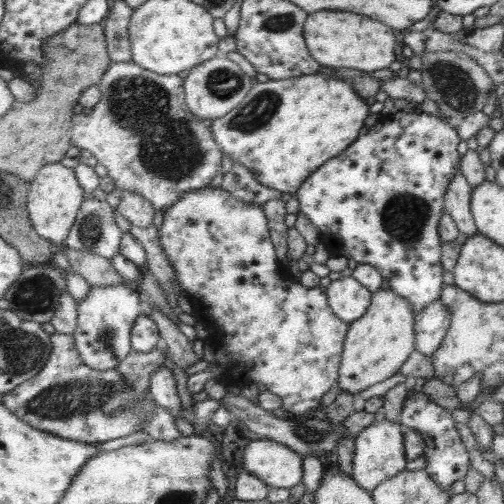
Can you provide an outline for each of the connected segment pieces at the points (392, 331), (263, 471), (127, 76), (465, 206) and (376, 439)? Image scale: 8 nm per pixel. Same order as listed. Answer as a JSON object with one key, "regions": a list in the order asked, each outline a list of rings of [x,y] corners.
{"regions":[[[[380,288],[372,293],[367,309],[361,318],[349,324],[343,340],[337,384],[353,395],[394,376],[415,349],[415,314],[405,298]]],[[[274,440],[251,441],[244,449],[243,470],[272,488],[292,488],[302,482],[303,458]]],[[[133,61],[111,62],[110,66],[103,74],[102,80],[97,84],[97,87],[102,93],[101,100],[92,107],[92,112],[90,112],[90,114],[86,116],[84,114],[75,115],[71,120],[71,146],[77,146],[78,148],[88,150],[92,156],[96,157],[98,163],[108,169],[107,176],[114,181],[116,189],[134,191],[136,195],[142,195],[144,199],[151,202],[154,211],[168,211],[168,209],[174,205],[174,202],[182,198],[182,195],[190,191],[208,187],[212,179],[221,172],[221,162],[224,154],[221,148],[219,148],[218,143],[214,140],[211,131],[211,121],[203,120],[188,110],[185,101],[183,80],[184,78],[182,79],[177,74],[156,74],[155,72],[144,70],[139,64]]],[[[457,166],[454,179],[450,181],[444,195],[444,212],[452,217],[458,231],[464,236],[474,236],[477,233],[472,211],[470,211],[472,190],[474,188],[466,181],[461,167]]],[[[383,420],[368,425],[353,440],[355,442],[354,460],[352,460],[351,477],[365,491],[371,491],[381,482],[392,478],[406,468],[406,453],[404,450],[402,424]]]]}

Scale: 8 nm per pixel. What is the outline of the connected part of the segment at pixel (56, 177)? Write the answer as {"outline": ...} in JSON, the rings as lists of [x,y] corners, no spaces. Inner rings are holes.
{"outline":[[[59,162],[42,166],[31,183],[26,204],[30,223],[38,236],[52,244],[60,245],[65,242],[86,196],[76,179],[73,168],[68,168]]]}

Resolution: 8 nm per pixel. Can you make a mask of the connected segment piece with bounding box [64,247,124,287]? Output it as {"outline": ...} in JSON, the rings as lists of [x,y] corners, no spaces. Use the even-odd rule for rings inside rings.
{"outline":[[[66,248],[64,251],[72,270],[82,276],[92,286],[112,286],[122,284],[123,278],[120,273],[112,267],[111,260],[86,251],[78,251]]]}

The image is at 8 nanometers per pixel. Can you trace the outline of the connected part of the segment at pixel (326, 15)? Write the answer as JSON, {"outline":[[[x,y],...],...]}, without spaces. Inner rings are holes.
{"outline":[[[320,10],[307,15],[303,35],[312,58],[322,67],[356,68],[366,72],[384,70],[396,59],[396,38],[386,23],[342,10]]]}

